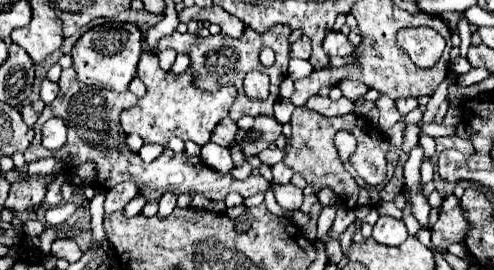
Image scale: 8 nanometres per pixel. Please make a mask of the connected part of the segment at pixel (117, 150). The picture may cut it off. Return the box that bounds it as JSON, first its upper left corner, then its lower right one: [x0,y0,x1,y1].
[24,68,268,202]

